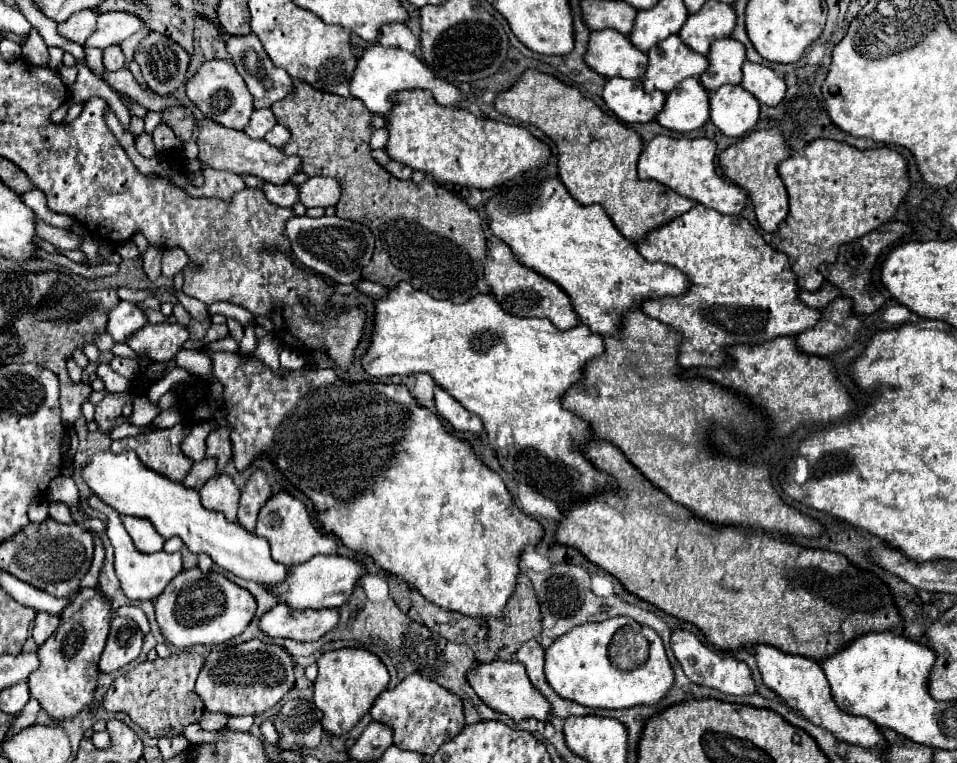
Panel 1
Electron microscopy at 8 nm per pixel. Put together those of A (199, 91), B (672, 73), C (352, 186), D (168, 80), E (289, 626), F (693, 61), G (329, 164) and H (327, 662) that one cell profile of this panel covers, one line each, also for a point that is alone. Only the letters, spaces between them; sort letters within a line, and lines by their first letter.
A
B F
C G
D
E
H

